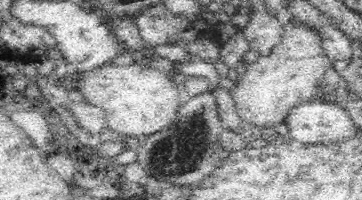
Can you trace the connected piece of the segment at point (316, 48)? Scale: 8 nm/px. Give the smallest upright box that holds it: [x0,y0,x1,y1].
[230,21,329,129]

